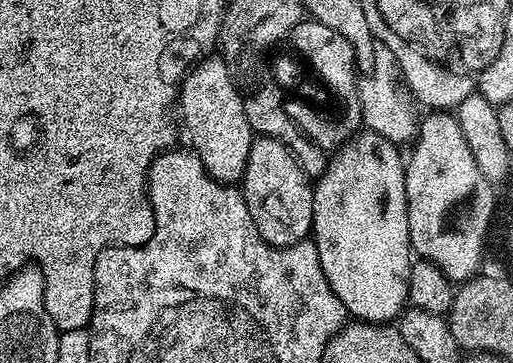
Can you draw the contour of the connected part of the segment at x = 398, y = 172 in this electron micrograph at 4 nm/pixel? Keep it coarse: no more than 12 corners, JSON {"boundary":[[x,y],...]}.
{"boundary":[[362,130],[313,188],[311,241],[346,312],[409,301],[406,160]]}

